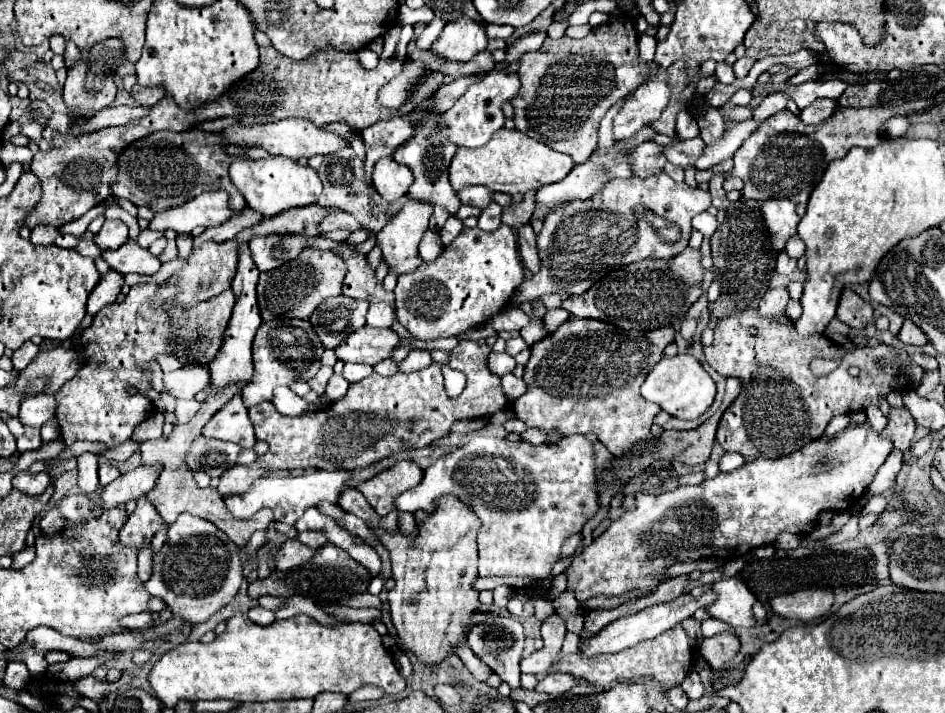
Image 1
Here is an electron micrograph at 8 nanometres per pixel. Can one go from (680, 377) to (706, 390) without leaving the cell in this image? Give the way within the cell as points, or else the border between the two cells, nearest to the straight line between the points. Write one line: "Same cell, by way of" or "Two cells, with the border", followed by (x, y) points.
Same cell, by way of (693, 386)

